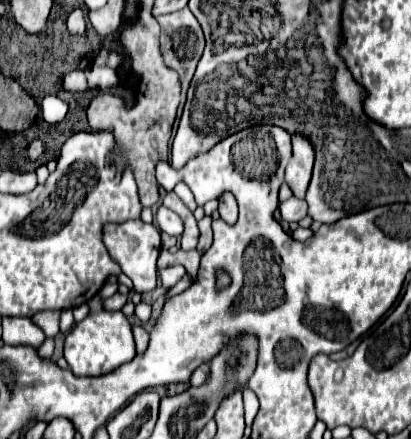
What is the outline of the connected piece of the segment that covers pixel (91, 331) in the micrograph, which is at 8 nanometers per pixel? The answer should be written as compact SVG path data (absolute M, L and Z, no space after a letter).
M90 311L80 323L64 339L64 359L70 365L70 371L78 377L98 377L104 375L122 363L134 357L134 339L130 321L124 317L122 311Z

